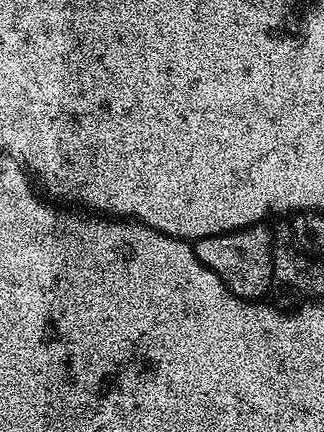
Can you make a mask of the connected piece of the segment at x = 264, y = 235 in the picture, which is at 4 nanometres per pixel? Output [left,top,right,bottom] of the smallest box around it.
[192,225,274,300]

